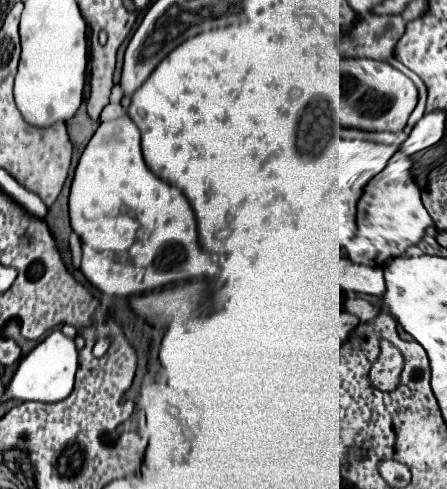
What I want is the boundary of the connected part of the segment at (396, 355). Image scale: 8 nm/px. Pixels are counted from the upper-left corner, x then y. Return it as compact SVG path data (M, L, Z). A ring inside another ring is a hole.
M386 338L380 340L380 356L374 362L370 370L370 382L378 390L394 390L396 384L400 382L400 372L402 372L402 354L400 350Z

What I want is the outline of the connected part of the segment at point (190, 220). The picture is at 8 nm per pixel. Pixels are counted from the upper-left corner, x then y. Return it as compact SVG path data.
M132 120L102 122L86 144L70 188L70 222L82 242L80 270L105 294L129 297L164 284L208 276L212 270L218 272L218 256L206 252L198 242L196 216L186 196L154 176L144 164L140 130Z

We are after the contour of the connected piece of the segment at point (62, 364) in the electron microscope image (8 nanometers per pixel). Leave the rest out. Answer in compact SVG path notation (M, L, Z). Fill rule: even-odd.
M54 330L44 342L40 342L26 358L20 360L20 366L6 386L4 400L20 398L20 400L38 400L38 402L60 402L70 396L74 388L74 374L78 370L78 348L74 338L64 336L60 330Z

